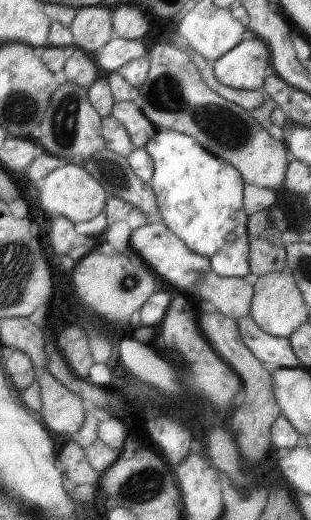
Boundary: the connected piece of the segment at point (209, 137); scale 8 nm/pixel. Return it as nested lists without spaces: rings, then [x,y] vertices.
[[[152,45],[146,53],[150,69],[144,85],[140,87],[140,111],[154,123],[156,131],[180,131],[196,139],[206,151],[234,165],[244,183],[266,189],[280,189],[286,181],[286,141],[276,141],[262,129],[262,125],[236,103],[216,95],[200,77],[188,53],[174,45]]]

